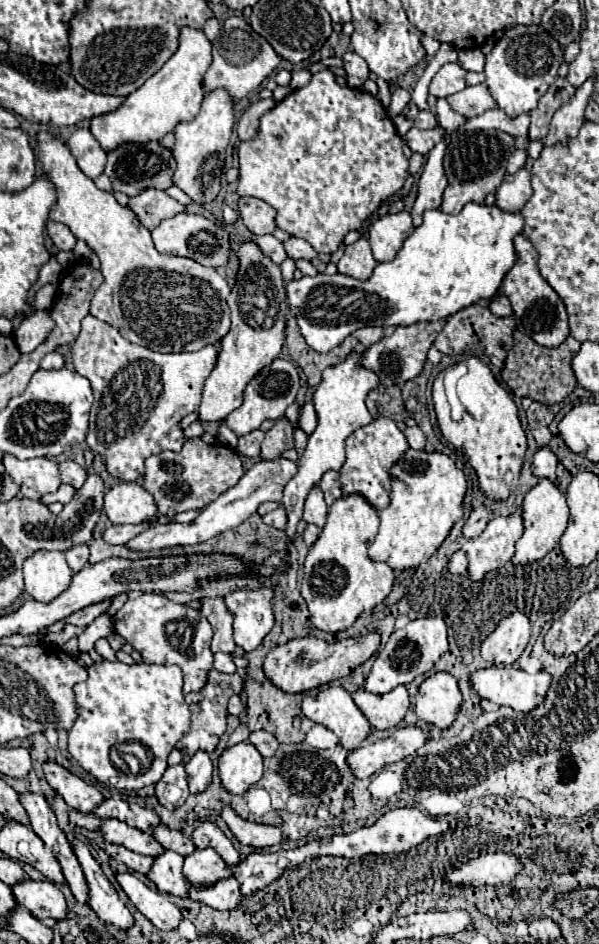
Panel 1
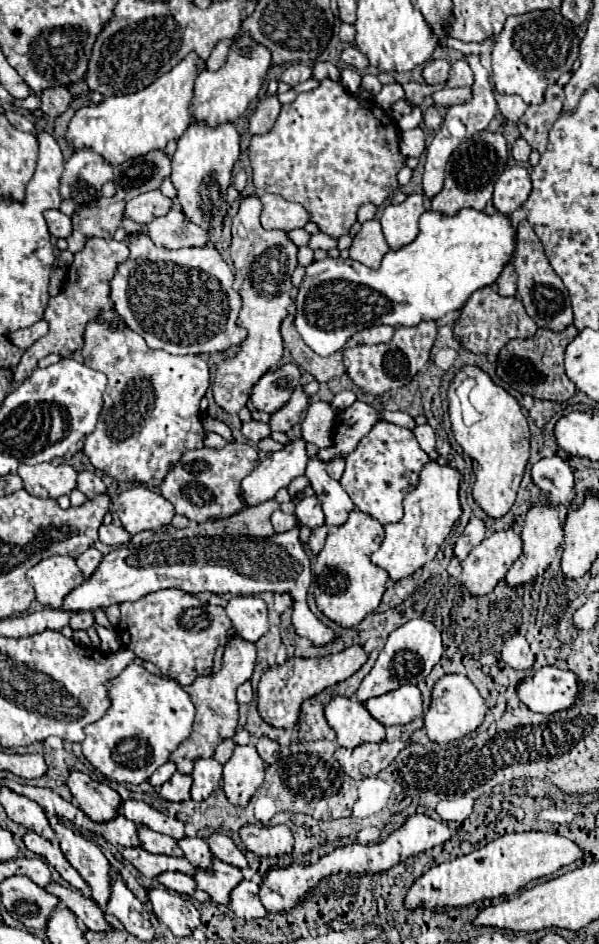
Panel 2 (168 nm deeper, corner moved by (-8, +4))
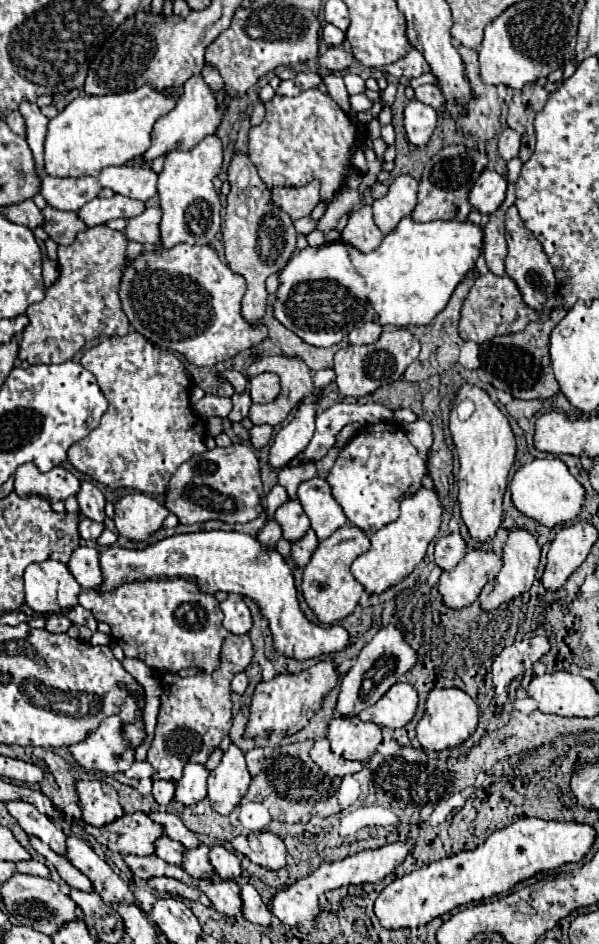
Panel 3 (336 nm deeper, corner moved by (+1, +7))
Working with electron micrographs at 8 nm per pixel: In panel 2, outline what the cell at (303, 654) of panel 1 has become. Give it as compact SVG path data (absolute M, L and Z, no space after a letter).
M352 645L340 653L320 657L320 659L302 659L302 657L292 657L278 669L270 669L262 675L258 683L258 711L264 723L276 727L276 729L290 729L298 723L300 717L300 705L322 693L326 687L332 687L344 679L348 679L352 673L356 673L364 663L368 655L360 645Z

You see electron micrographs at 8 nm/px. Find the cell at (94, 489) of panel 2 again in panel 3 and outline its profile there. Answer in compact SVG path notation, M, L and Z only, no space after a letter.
M87 480L81 482L81 490L77 492L77 500L79 500L79 510L83 516L87 516L95 522L105 520L105 510L103 510L105 496L93 482L87 482Z

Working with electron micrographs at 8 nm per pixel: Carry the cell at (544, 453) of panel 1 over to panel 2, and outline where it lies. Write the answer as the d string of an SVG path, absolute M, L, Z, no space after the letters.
M560 457L540 459L532 465L534 485L548 497L552 505L570 505L576 497L574 475L570 465Z

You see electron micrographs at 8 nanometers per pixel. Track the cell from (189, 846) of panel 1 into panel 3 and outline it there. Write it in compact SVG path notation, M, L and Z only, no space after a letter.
M199 844L197 848L185 850L183 870L187 870L193 876L193 880L207 878L213 874L213 866L211 866L207 854L209 854L209 846L205 846L205 844Z

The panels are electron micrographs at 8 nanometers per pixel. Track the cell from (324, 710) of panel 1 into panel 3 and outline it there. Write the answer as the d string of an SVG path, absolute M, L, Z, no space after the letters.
M333 716L329 722L329 734L327 734L329 742L331 742L331 750L343 758L349 760L369 760L377 748L377 744L381 742L381 728L373 722L361 722L357 716Z

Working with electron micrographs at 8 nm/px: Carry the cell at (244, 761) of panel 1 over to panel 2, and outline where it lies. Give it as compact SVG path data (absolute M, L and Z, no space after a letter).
M236 745L230 761L224 765L222 789L236 807L246 807L250 797L264 781L264 763L252 745Z

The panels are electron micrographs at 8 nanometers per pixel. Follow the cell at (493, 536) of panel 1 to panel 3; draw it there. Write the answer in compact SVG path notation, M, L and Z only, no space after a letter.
M469 550L453 572L443 572L439 592L443 602L451 608L463 608L477 600L483 586L499 574L503 558L493 550Z

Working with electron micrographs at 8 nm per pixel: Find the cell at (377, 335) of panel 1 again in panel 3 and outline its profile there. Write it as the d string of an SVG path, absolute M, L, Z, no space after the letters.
M367 322L365 326L355 328L355 330L349 334L349 342L351 342L351 344L375 344L375 342L379 340L381 332L383 332L381 324L377 324L377 322Z

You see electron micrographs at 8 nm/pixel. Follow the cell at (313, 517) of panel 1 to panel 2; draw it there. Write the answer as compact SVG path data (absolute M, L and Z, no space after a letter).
M306 497L302 499L296 509L294 509L294 517L300 525L306 525L310 529L324 525L324 515L322 515L322 507L318 507L318 499L314 497Z

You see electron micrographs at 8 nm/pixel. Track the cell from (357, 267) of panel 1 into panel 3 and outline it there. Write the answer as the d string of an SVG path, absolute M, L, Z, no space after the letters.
M371 206L357 208L349 214L349 222L347 222L345 230L341 232L341 240L345 244L351 244L353 248L357 248L363 254L373 252L381 244L383 234L373 222Z

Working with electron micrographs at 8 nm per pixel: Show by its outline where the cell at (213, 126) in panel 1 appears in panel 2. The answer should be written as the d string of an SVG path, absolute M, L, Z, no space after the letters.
M190 123L190 127L178 139L178 149L172 157L172 175L170 181L176 189L176 199L182 207L182 213L194 225L212 231L222 225L226 217L226 189L232 179L232 167L238 161L238 133L232 123L224 123L222 127L204 127Z

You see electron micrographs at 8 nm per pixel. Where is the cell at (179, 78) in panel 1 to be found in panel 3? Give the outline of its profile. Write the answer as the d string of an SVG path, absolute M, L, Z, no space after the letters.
M151 84L125 94L79 96L49 120L45 138L45 172L49 176L97 176L107 166L123 166L125 162L143 156L149 148L153 124L159 116L171 112L175 98L169 92L159 92Z

